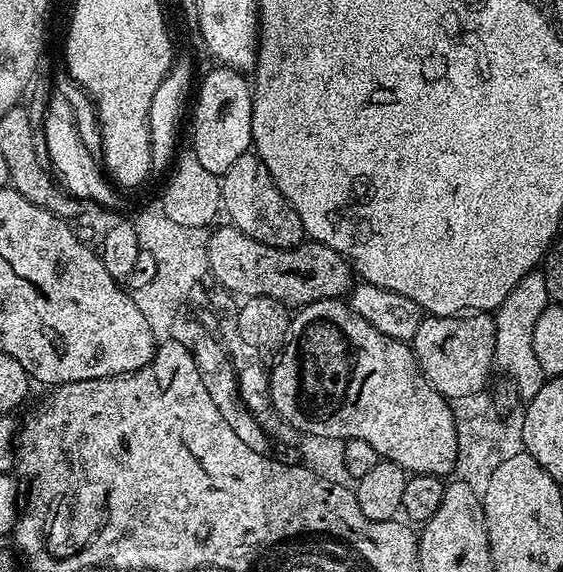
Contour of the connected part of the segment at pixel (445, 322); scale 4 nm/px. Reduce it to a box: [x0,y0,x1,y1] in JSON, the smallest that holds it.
[409,313,495,401]

